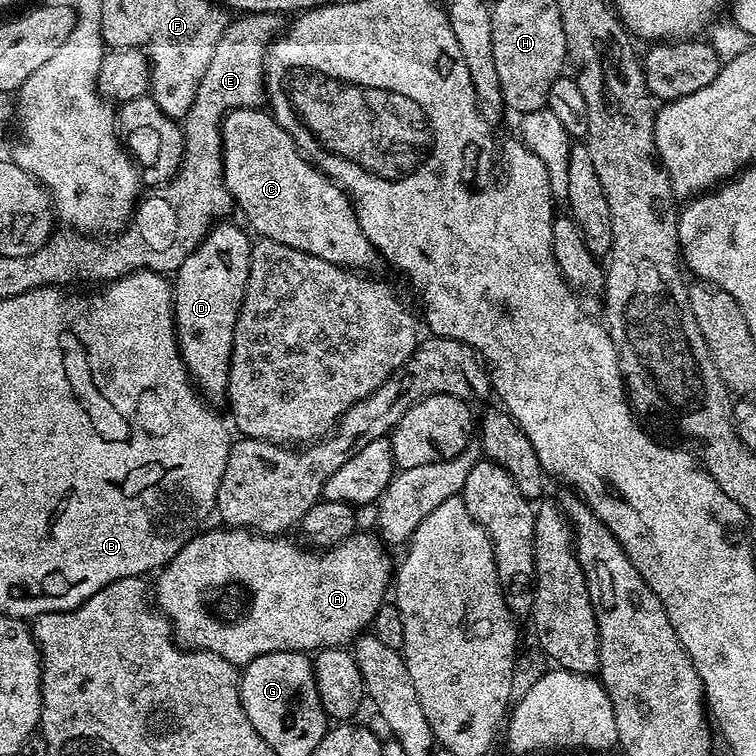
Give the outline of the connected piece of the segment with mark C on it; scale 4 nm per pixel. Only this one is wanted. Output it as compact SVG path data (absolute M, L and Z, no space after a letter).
M259 107L239 108L228 113L220 125L220 146L224 177L232 195L232 203L238 212L240 208L241 214L248 219L247 227L253 233L256 231L257 237L282 242L282 246L314 254L314 258L326 258L326 262L334 262L339 268L368 270L364 268L378 260L376 248L362 233L348 193L308 161L296 144L296 139L286 130L282 130L282 126L272 117L271 111Z

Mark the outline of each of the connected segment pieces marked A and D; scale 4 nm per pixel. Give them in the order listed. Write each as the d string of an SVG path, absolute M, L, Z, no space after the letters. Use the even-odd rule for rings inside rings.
M209 527L188 540L186 546L182 546L182 550L178 550L176 557L165 568L159 569L158 575L155 577L155 579L157 578L156 584L154 580L155 607L163 612L164 617L168 619L168 623L172 625L172 635L176 643L185 649L198 652L213 652L222 658L226 658L226 662L243 666L262 654L274 654L275 652L312 654L322 648L343 648L351 645L357 636L365 635L366 629L378 614L378 610L386 602L387 596L384 595L387 592L389 595L390 585L394 580L394 560L392 564L391 558L388 557L389 549L383 540L372 532L370 534L360 530L350 538L346 538L341 544L334 545L333 548L309 550L303 543L300 543L300 545L295 544L292 540L287 540L289 537L284 534L265 536L246 528L219 527L212 529Z
M228 223L215 224L198 250L174 274L176 341L180 344L180 356L197 389L209 401L219 396L221 399L228 390L234 326L248 285L253 246L243 227Z

